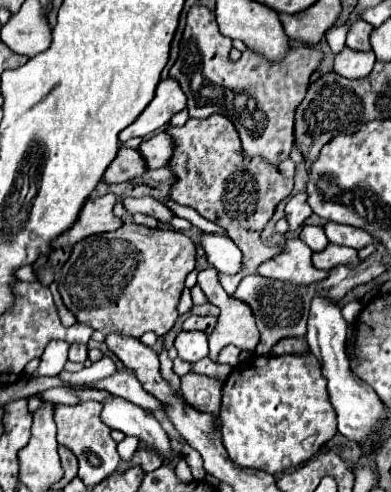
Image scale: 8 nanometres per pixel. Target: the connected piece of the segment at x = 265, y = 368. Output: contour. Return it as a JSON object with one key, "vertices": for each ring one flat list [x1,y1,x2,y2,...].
{"vertices":[[312,352,250,356,246,362,240,362,224,382,220,420,228,456,238,466,264,470,268,474,280,474,288,468,296,468,302,462,308,462,336,434,336,414,328,400,326,378,322,376,322,366,312,356]]}

